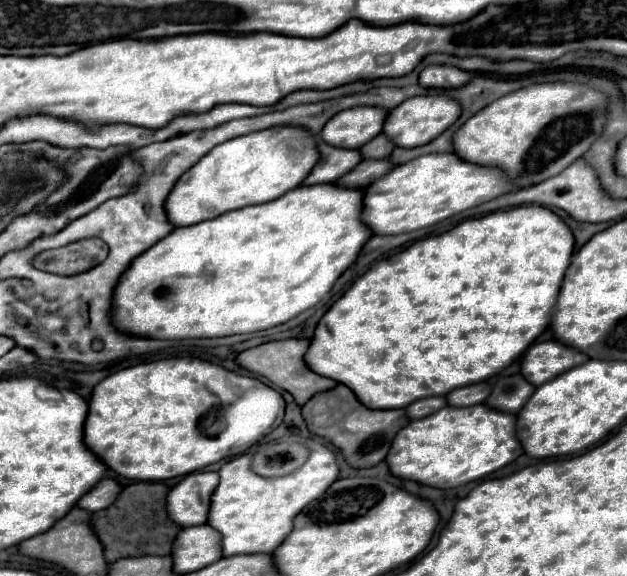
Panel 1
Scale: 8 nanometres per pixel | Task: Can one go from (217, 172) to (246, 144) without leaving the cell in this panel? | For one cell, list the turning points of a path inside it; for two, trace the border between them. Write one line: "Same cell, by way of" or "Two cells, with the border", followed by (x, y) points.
Same cell, by way of (229, 161)

